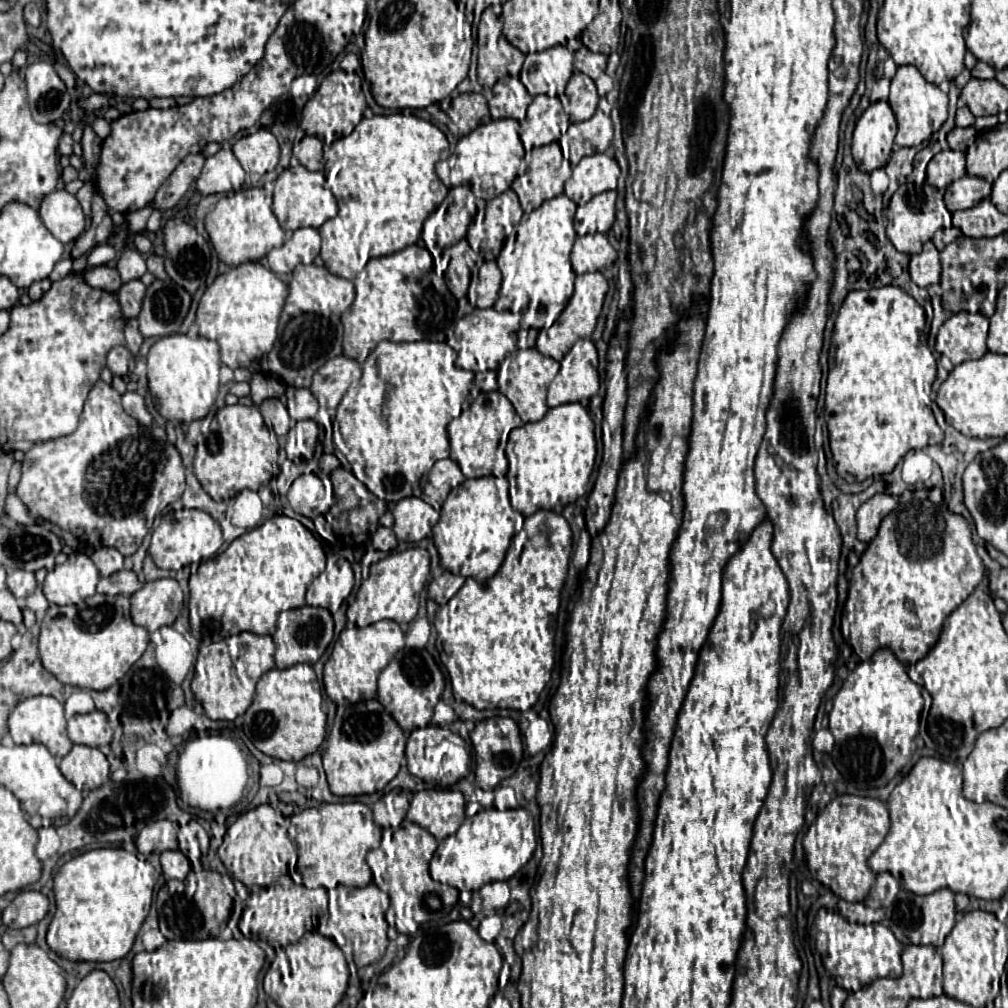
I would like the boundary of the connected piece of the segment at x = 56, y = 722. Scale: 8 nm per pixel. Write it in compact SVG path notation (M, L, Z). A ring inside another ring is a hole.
M33 696L21 700L9 716L9 732L15 744L33 744L41 742L57 758L63 758L73 748L73 742L67 736L67 720L63 714L63 704L53 696Z

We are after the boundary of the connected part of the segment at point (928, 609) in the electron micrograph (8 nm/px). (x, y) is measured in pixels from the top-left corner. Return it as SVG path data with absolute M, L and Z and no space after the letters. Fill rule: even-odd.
M903 494L903 496L899 498L899 506L881 522L877 536L869 542L867 550L865 550L863 556L861 556L861 562L855 566L855 570L852 570L848 597L843 612L843 616L845 617L842 617L841 620L841 633L852 647L853 652L857 654L861 660L869 660L869 658L873 656L873 652L879 650L879 648L889 648L889 650L893 650L893 654L897 656L899 662L903 662L903 664L915 664L915 662L919 662L921 658L925 658L925 654L937 644L945 618L981 584L983 574L985 574L985 566L983 566L983 562L981 562L981 558L979 558L977 546L973 540L971 540L971 530L969 530L965 518L959 516L959 514L955 514L955 512L951 512L945 504L937 506L937 504L929 502L929 500L919 500L917 496L907 496L907 494Z

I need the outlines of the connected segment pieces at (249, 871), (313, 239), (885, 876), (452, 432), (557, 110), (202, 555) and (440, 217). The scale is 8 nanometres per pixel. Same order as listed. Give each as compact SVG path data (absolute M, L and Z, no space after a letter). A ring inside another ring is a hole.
M259 806L241 814L235 824L228 828L218 855L233 878L241 880L247 888L269 886L287 874L289 858L295 854L293 842L289 840L288 829L291 818L273 810L271 806Z
M299 228L279 248L267 254L267 264L277 274L289 274L297 264L311 264L321 250L321 236L317 228Z
M887 872L879 873L866 900L849 903L843 899L838 909L850 923L871 924L885 918L886 912L897 900L900 882Z
M479 394L479 398L465 412L461 412L459 418L455 418L447 426L449 444L451 444L451 458L459 464L465 478L481 478L481 476L491 475L501 477L506 474L508 460L505 448L511 432L503 434L499 440L499 432L497 432L495 424L497 424L497 414L495 414L495 408L493 408L489 396Z
M535 96L528 106L526 118L521 125L520 138L524 149L529 152L535 146L557 142L570 125L559 98Z
M183 508L183 510L171 512L161 518L159 526L155 528L155 532L151 536L149 554L153 556L153 560L159 568L181 570L187 564L213 558L217 554L217 550L221 548L221 544L223 544L223 538L221 538L221 528L219 528L217 520L213 520L203 510Z
M469 186L453 188L451 196L435 212L431 212L431 216L425 222L425 234L431 234L431 236L427 236L427 240L437 240L437 244L439 244L439 248L427 248L427 250L433 256L439 256L445 250L441 244L451 246L451 244L457 244L459 240L463 240L471 220L475 218L475 212L477 212L475 196L469 190ZM441 228L443 228L443 234L447 234L447 228L449 228L449 234L451 234L449 240L447 240L447 236L445 238L441 236Z

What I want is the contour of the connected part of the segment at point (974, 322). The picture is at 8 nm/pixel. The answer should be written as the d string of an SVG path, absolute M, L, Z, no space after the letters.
M959 312L943 322L935 350L951 358L953 364L977 360L987 352L989 318L983 314Z

